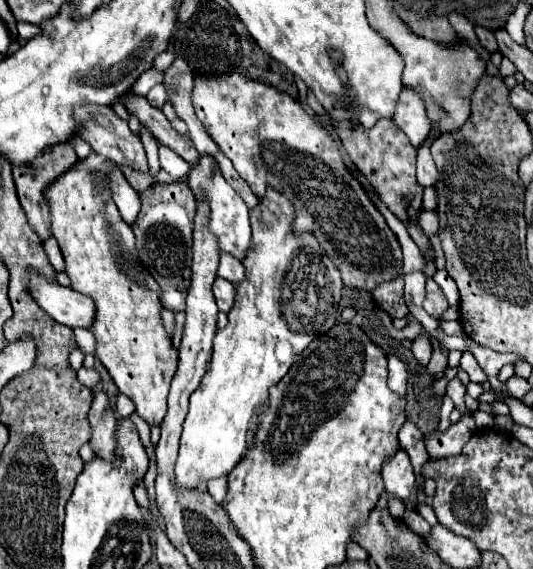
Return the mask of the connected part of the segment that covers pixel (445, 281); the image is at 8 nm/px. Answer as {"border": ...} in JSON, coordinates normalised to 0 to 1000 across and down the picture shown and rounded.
{"border":[[[824,475],[812,492],[816,492],[816,496],[827,503],[827,510],[835,513],[835,520],[839,520],[839,527],[842,527],[842,538],[857,538],[857,534],[861,534],[857,499],[854,499],[850,489],[839,482],[839,475]]]}

